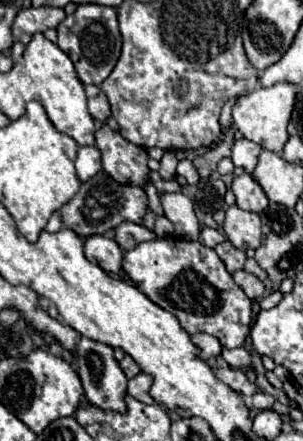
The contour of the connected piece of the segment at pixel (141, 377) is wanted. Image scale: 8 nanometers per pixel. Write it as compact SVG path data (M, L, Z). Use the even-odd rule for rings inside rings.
M139 372L135 378L131 378L131 380L129 380L127 392L129 392L133 398L137 398L139 402L143 402L143 404L155 404L155 400L149 396L151 382L153 382L153 378L151 378L149 374Z

